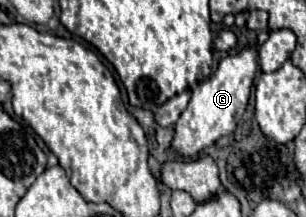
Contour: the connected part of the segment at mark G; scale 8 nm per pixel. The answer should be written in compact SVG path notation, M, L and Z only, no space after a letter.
M255 44L245 46L237 56L223 58L215 74L205 82L205 86L197 86L193 90L187 110L179 116L175 124L173 148L183 156L195 156L203 148L217 142L221 136L229 136L237 128L237 122L241 120L247 108L257 70L259 70L259 52Z

